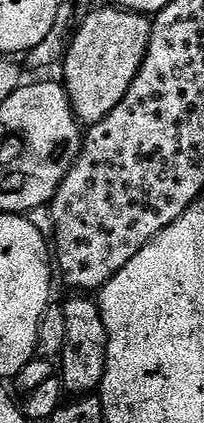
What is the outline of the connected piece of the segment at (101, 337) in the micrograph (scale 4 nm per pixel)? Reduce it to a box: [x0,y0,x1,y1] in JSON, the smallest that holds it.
[57,294,107,398]

